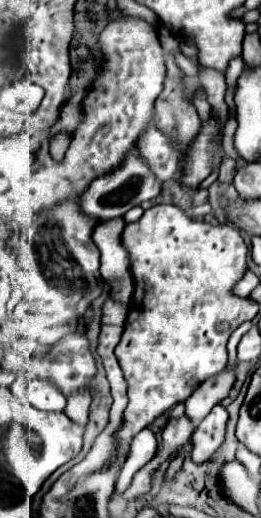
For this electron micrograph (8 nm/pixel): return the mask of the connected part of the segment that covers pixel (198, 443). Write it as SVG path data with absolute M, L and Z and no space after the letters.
M221 404L213 406L209 416L199 424L199 428L193 434L193 452L191 458L195 464L209 462L213 454L223 446L225 442L225 428L229 422L229 414Z

